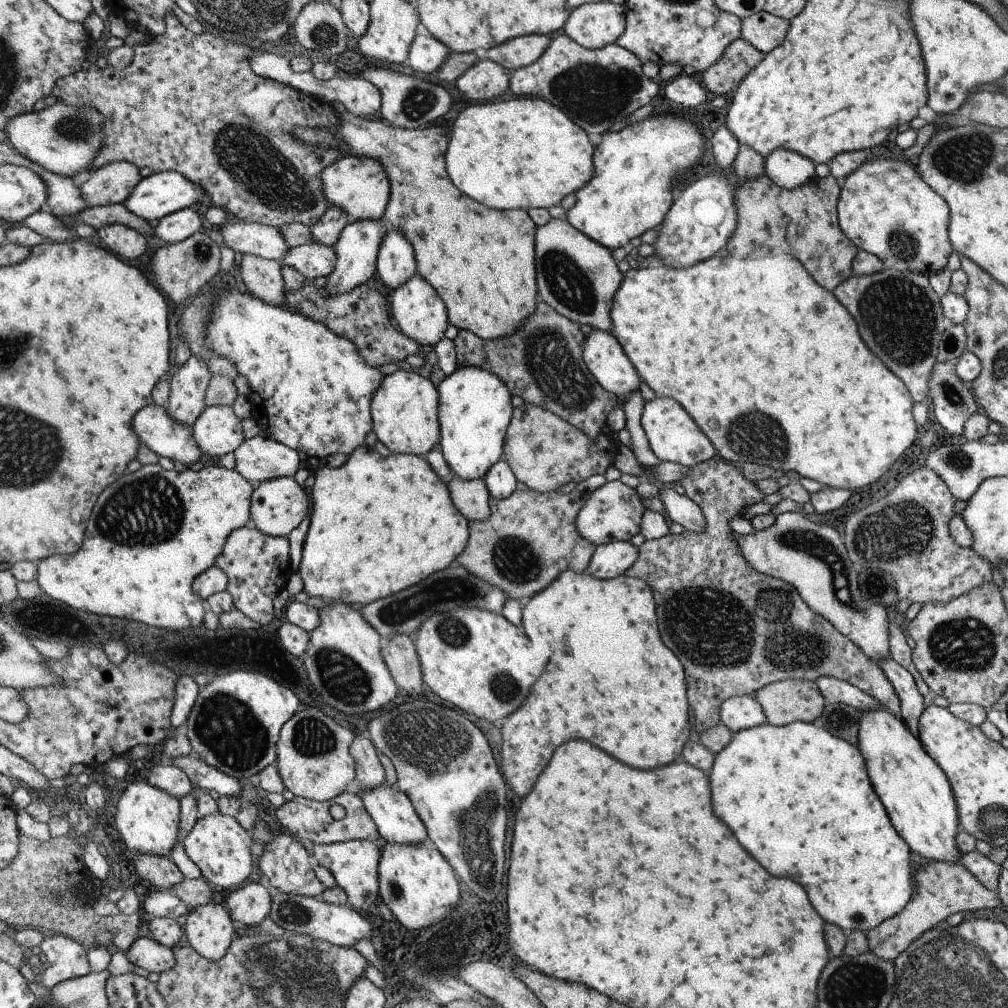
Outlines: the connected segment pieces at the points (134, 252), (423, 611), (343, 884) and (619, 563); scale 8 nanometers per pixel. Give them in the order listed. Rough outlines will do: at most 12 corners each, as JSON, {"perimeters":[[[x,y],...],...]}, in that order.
{"perimeters":[[[120,223],[100,227],[98,243],[134,260],[148,250],[145,235]],[[453,563],[360,612],[382,640],[434,613],[501,613],[510,598]],[[354,839],[308,845],[367,915],[380,902],[380,848]],[[629,541],[598,545],[586,572],[602,580],[624,575],[638,560]]]}

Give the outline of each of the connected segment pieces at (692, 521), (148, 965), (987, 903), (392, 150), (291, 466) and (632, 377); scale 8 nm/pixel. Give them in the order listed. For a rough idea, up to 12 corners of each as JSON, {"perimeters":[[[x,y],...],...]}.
{"perimeters":[[[670,486],[661,500],[669,522],[703,533],[703,510]],[[138,938],[125,953],[150,973],[174,969],[172,950],[152,938]],[[929,861],[904,910],[864,933],[893,962],[956,912],[1002,906],[964,865]],[[332,101],[297,141],[375,158],[383,216],[449,322],[516,332],[538,302],[537,224],[462,194],[442,126]],[[262,434],[233,453],[253,485],[294,477],[302,467],[292,447]],[[592,329],[583,359],[621,401],[640,376],[612,333]]]}

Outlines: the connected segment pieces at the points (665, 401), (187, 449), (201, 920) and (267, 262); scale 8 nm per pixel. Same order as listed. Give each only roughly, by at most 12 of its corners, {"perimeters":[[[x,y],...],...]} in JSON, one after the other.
{"perimeters":[[[673,398],[645,401],[641,425],[661,462],[689,469],[716,449]],[[154,403],[132,428],[158,456],[186,466],[203,451],[194,430]],[[213,900],[192,909],[182,928],[210,962],[226,956],[237,933]],[[239,255],[250,293],[285,306],[280,262]]]}

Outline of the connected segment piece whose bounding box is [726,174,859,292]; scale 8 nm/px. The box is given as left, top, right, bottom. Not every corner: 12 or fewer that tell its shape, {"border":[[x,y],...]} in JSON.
{"border":[[764,174],[735,190],[731,256],[776,250],[833,290],[859,251],[841,231],[831,174],[793,191]]}

